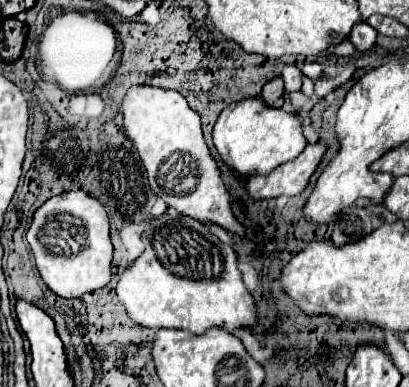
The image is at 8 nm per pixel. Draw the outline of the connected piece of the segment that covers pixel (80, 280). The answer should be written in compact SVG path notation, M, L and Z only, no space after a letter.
M80 190L52 196L34 212L28 244L44 284L62 298L78 298L110 282L112 242L108 216L96 198Z

